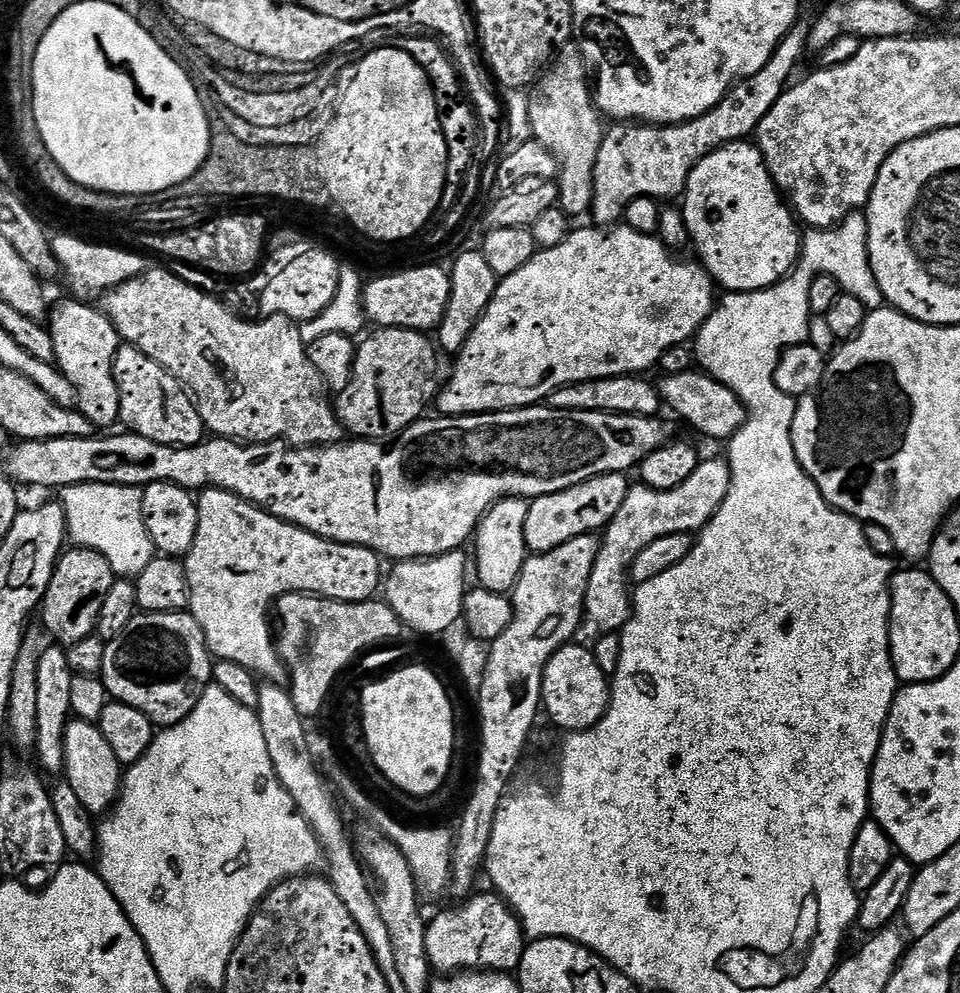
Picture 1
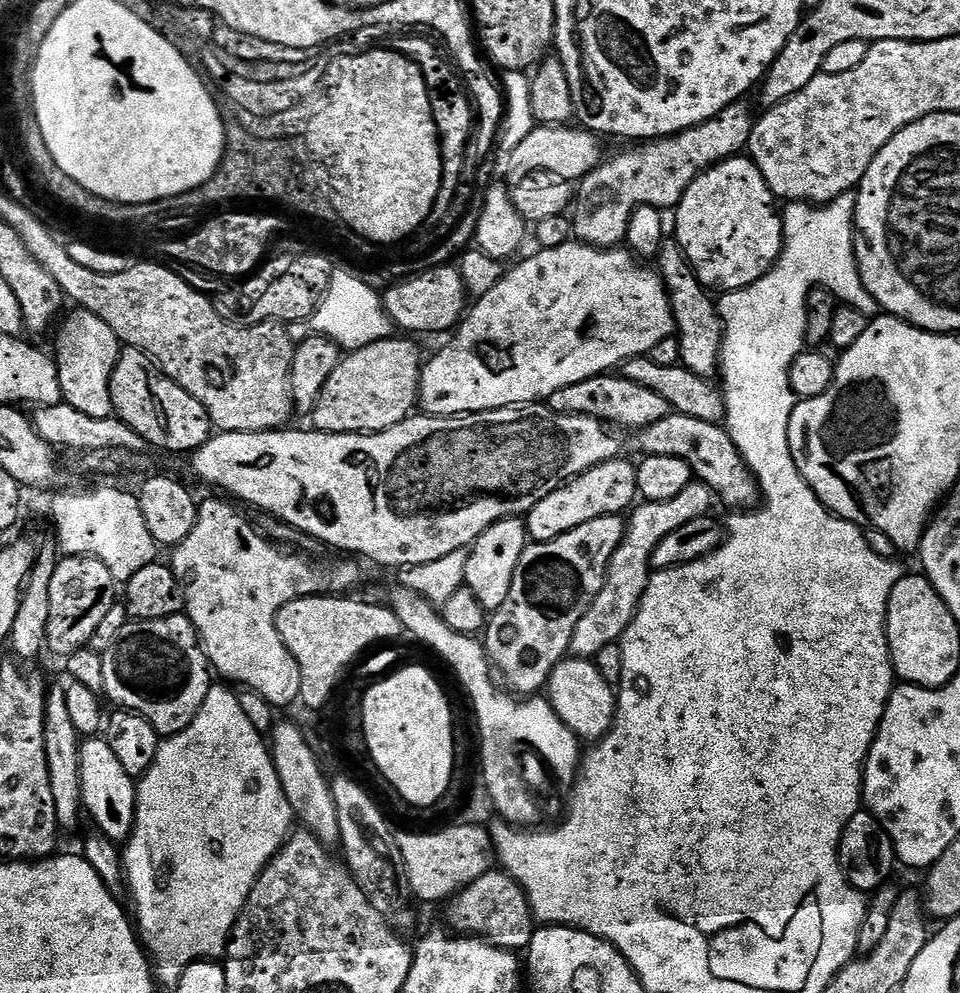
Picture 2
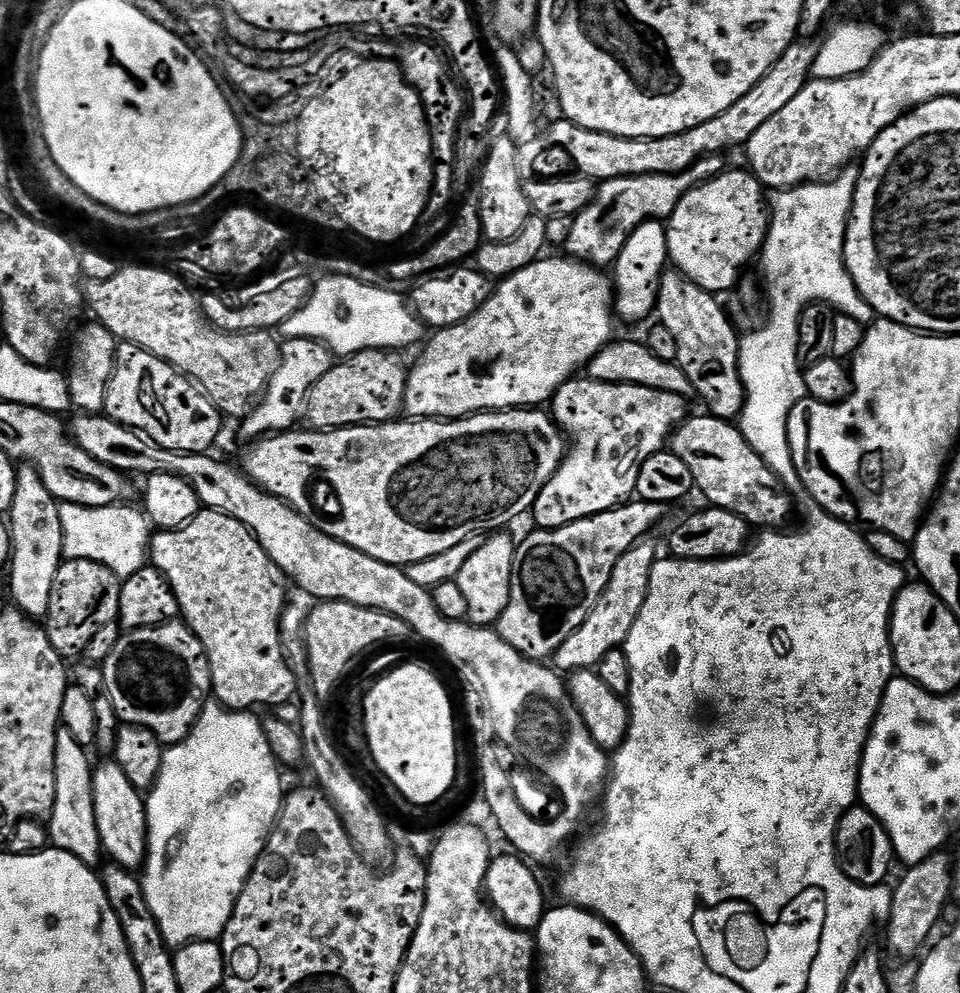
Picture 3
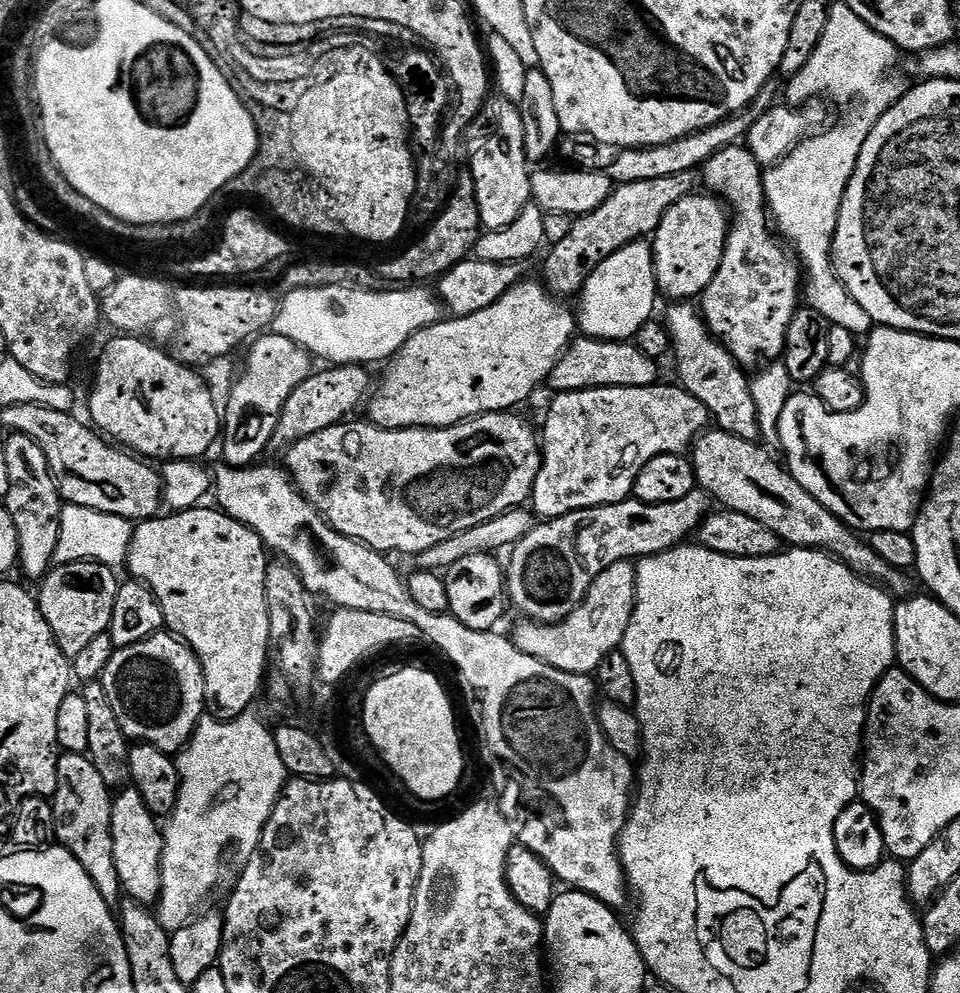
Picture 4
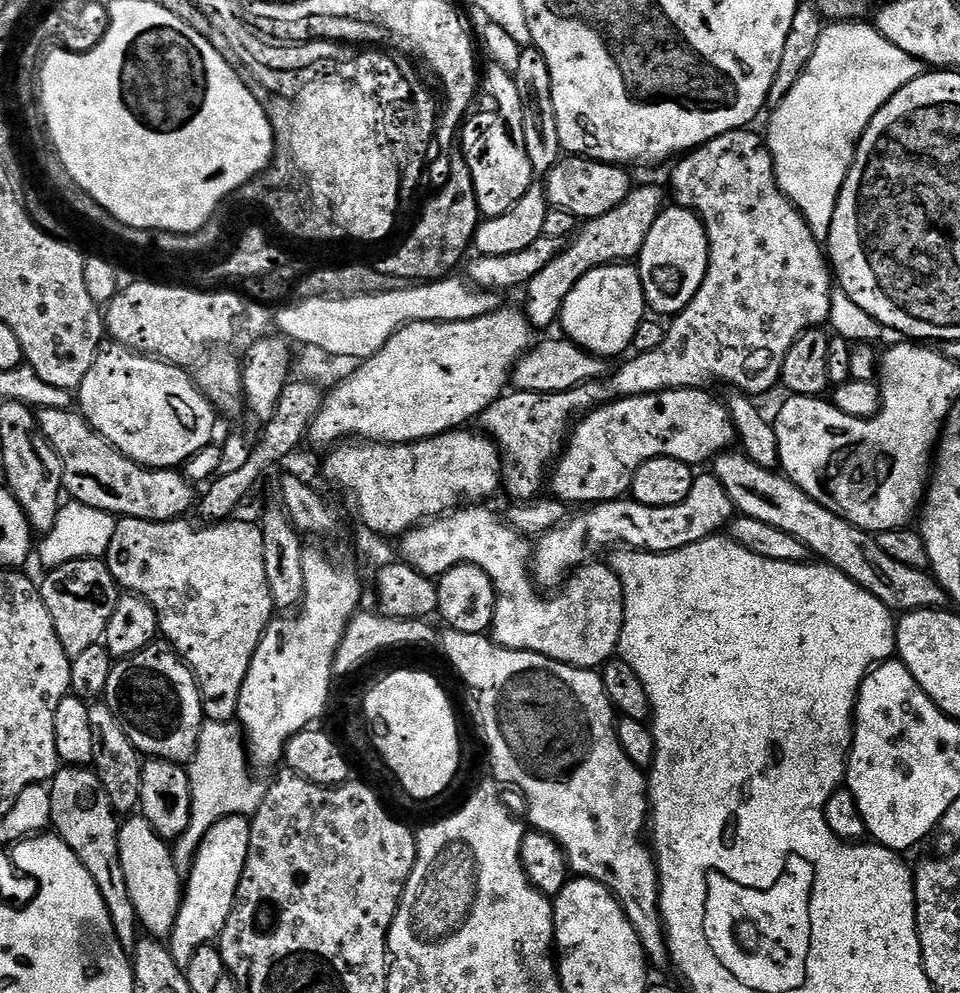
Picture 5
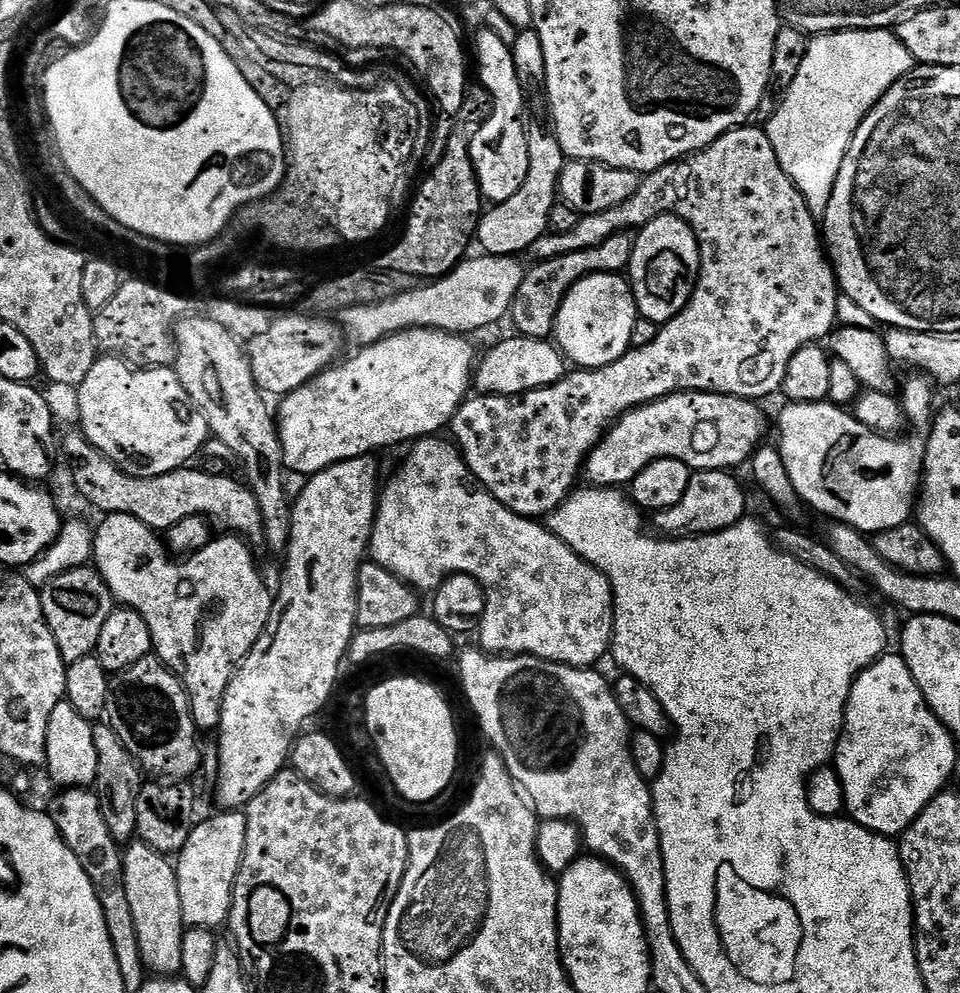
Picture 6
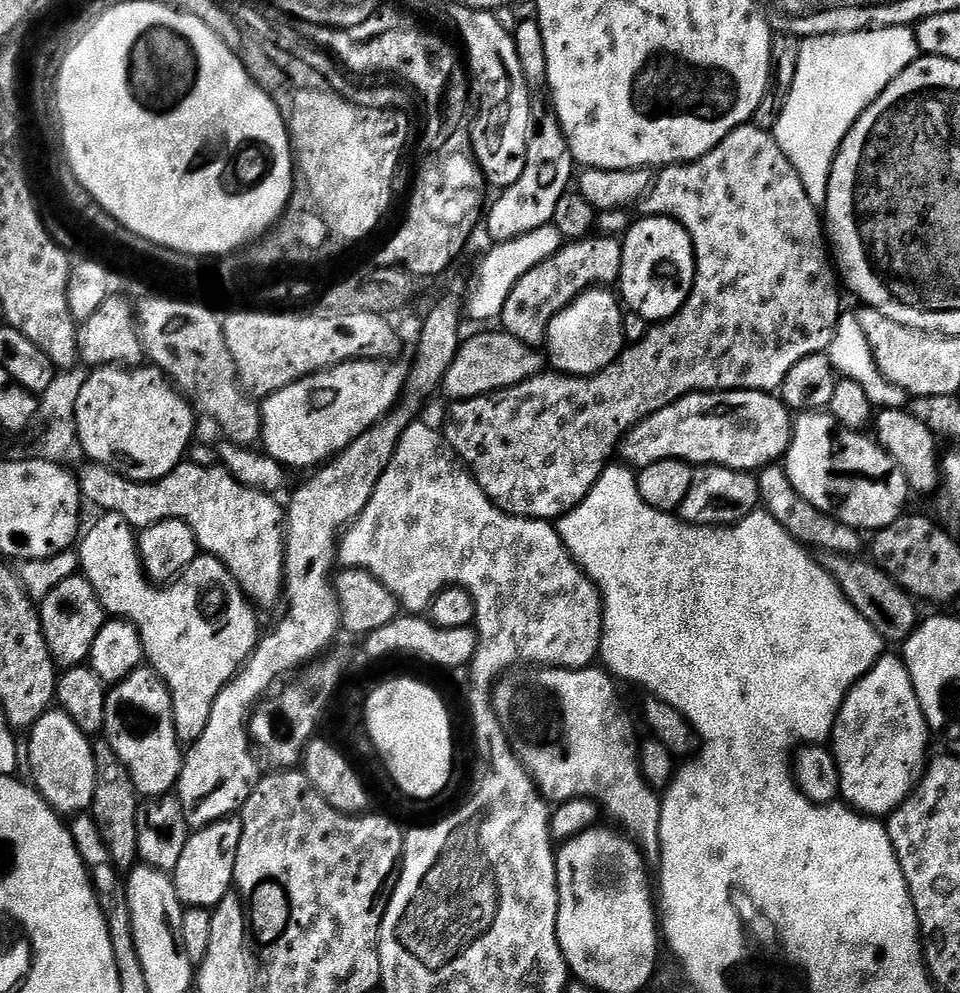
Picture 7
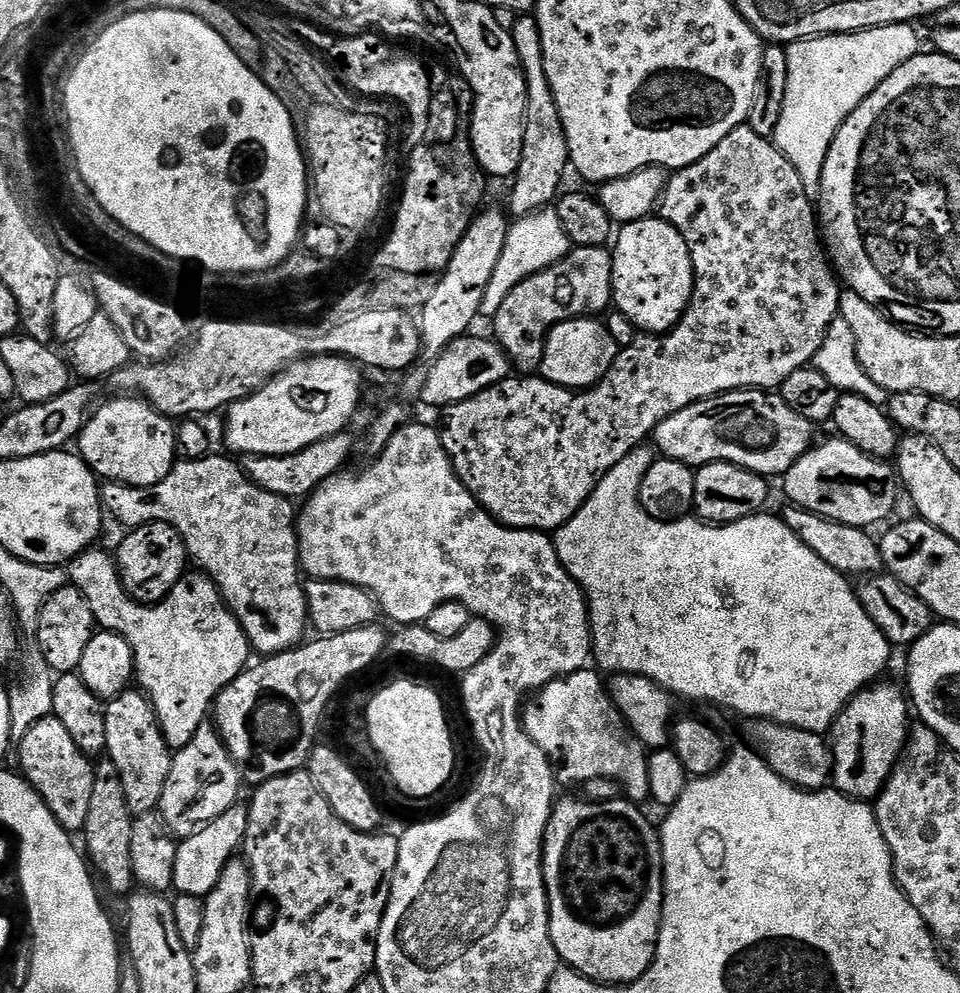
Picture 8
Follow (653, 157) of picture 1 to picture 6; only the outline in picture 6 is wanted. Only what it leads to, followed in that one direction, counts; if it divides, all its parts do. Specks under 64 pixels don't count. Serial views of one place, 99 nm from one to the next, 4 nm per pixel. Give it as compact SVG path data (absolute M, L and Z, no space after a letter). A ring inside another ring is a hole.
M621 234L614 238L606 238L602 246L594 246L590 250L578 250L574 254L566 254L558 258L541 260L533 263L522 278L522 286L518 286L518 294L514 294L514 302L510 309L510 321L521 336L549 339L556 330L556 315L568 292L587 276L595 276L597 272L620 274L627 269L632 260L632 246L634 240L631 235Z

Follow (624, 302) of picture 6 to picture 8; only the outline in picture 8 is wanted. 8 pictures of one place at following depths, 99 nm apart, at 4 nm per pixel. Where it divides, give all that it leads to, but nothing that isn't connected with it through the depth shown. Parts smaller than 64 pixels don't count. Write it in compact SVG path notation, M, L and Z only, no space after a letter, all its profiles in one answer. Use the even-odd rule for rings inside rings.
M581 318L563 320L554 326L544 344L539 375L552 384L573 390L583 390L598 383L610 370L618 351L618 343L602 321L600 318Z

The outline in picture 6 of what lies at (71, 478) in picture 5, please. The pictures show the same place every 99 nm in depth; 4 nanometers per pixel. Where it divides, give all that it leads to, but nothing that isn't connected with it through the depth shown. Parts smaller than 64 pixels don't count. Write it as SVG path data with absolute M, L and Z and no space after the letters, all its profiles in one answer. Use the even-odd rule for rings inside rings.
M73 430L64 440L64 452L72 459L72 480L76 483L76 488L93 504L96 508L101 508L101 513L130 514L138 518L148 528L164 530L173 523L174 518L181 516L204 516L213 529L224 534L235 534L241 538L263 537L263 520L259 512L258 502L255 494L251 491L247 483L232 480L231 475L212 476L206 470L200 472L196 466L185 466L170 474L162 474L154 478L138 478L122 471L117 464L110 462L102 455L89 440L84 437L84 433Z

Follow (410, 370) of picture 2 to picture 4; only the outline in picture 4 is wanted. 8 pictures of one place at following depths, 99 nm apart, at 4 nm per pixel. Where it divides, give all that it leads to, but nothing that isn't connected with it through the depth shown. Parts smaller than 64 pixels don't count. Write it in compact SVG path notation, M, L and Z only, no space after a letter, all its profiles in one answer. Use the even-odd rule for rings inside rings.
M341 364L325 369L325 372L313 371L312 375L306 378L306 382L302 382L282 406L280 421L272 435L271 451L283 453L293 444L302 442L302 438L310 438L310 434L318 434L330 426L347 421L351 417L348 415L359 408L361 411L362 405L369 399L374 382L372 386L372 376L368 373L371 371L367 367Z

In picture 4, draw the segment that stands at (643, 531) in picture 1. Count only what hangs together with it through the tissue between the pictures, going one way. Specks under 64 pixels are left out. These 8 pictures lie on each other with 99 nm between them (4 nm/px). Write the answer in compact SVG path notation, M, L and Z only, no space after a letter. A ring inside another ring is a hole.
M630 560L614 562L590 586L586 598L561 624L538 624L534 620L521 619L520 625L510 632L510 639L518 650L554 666L558 670L566 670L570 674L586 676L595 673L597 666L606 658L606 654L617 651L624 643L624 635L630 626L630 618L636 605L636 564Z

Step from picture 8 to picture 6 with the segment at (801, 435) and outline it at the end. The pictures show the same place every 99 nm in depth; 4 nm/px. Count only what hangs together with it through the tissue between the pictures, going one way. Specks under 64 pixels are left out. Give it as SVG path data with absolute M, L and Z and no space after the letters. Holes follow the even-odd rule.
M676 392L672 396L663 396L661 400L656 400L652 404L643 404L642 407L620 417L600 439L599 444L584 462L583 479L588 479L587 483L597 488L628 486L639 472L650 466L650 462L662 458L681 460L693 470L736 470L739 464L747 465L757 448L765 443L764 412L760 407L759 403L751 400L713 392Z

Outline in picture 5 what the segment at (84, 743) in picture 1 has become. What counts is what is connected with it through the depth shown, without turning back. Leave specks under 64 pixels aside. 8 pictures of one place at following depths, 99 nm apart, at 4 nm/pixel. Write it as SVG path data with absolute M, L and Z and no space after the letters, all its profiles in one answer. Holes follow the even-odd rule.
M132 814L121 823L118 842L122 874L126 874L130 902L134 902L136 919L141 929L152 938L171 937L182 899L182 872L176 867L176 858L169 841L163 840L144 816Z

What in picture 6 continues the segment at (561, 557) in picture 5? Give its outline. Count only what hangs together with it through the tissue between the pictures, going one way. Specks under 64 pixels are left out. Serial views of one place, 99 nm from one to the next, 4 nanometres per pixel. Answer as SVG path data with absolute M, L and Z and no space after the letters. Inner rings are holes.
M718 468L693 471L686 494L678 501L678 506L655 513L655 531L664 538L683 538L686 536L705 536L711 532L721 532L745 519L748 500L744 488L735 480L733 473Z

